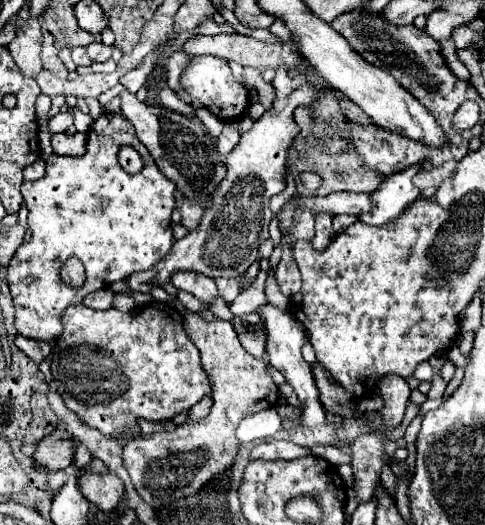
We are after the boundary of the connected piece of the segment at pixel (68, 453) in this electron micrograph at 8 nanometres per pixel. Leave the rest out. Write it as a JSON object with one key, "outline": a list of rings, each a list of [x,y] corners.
{"outline":[[[56,430],[48,436],[44,436],[32,458],[38,464],[38,468],[44,470],[64,470],[72,464],[74,456],[74,438],[66,430]]]}

